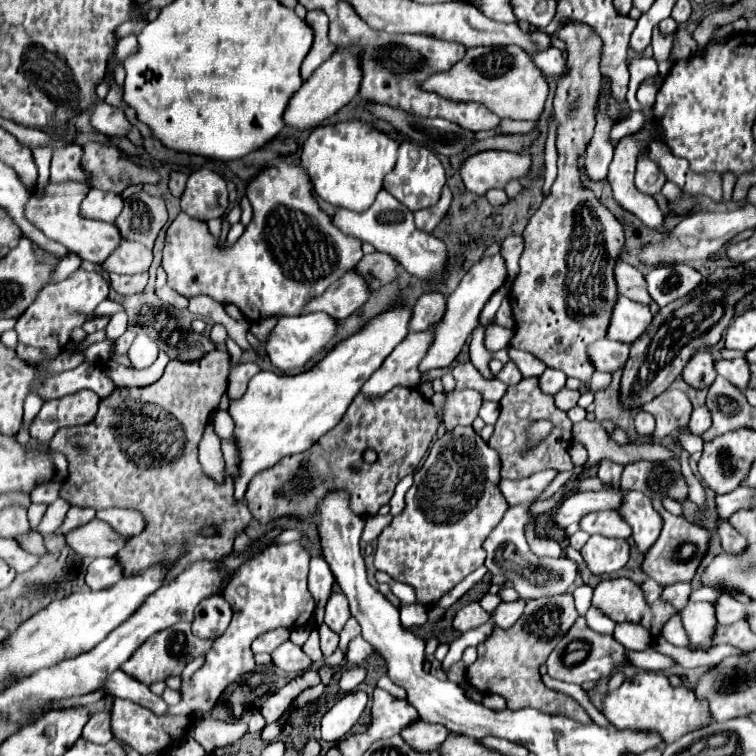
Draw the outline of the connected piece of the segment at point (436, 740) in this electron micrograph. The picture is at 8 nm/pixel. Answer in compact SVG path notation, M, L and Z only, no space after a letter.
M418 719L416 723L408 725L400 737L404 739L404 743L416 751L416 753L424 753L424 755L432 755L442 741L446 739L448 729L444 725L436 725L436 723L424 723L422 719Z

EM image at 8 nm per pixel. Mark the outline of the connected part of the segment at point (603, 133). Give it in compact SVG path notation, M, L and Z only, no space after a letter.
M600 115L600 123L596 123L594 137L584 155L582 173L584 179L588 181L604 181L608 177L608 165L614 155L614 147L608 141L608 133L612 125L614 123L610 119L604 119L604 115Z

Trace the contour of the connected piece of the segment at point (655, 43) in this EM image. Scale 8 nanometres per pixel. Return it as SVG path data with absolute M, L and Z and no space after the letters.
M652 35L652 49L654 49L654 59L658 63L658 75L660 77L666 77L670 67L672 67L672 61L670 61L672 41L674 41L674 35L668 35L668 37Z

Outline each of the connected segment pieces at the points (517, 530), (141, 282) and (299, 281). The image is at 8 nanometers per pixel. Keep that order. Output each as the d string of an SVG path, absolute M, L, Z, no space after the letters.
M525 502L508 507L502 521L492 529L492 533L488 535L488 539L482 545L486 551L486 563L484 565L488 567L488 571L492 575L508 577L510 583L514 583L520 597L524 597L524 599L536 599L536 597L566 593L578 575L578 565L574 561L570 561L568 557L540 559L530 551L524 534L524 524L531 517L529 508L532 503Z
M148 273L136 275L110 275L110 287L120 295L134 295L142 291L148 283Z
M276 163L262 169L254 179L250 179L246 187L246 197L254 209L254 217L234 245L228 245L226 241L222 243L220 237L210 235L206 223L200 223L184 213L180 213L172 221L166 231L162 267L168 273L168 285L174 291L188 299L204 293L222 305L232 303L250 321L282 315L300 315L308 299L322 295L322 291L326 291L344 273L352 271L362 259L362 241L344 235L320 209L312 193L312 183L302 167L290 163Z

